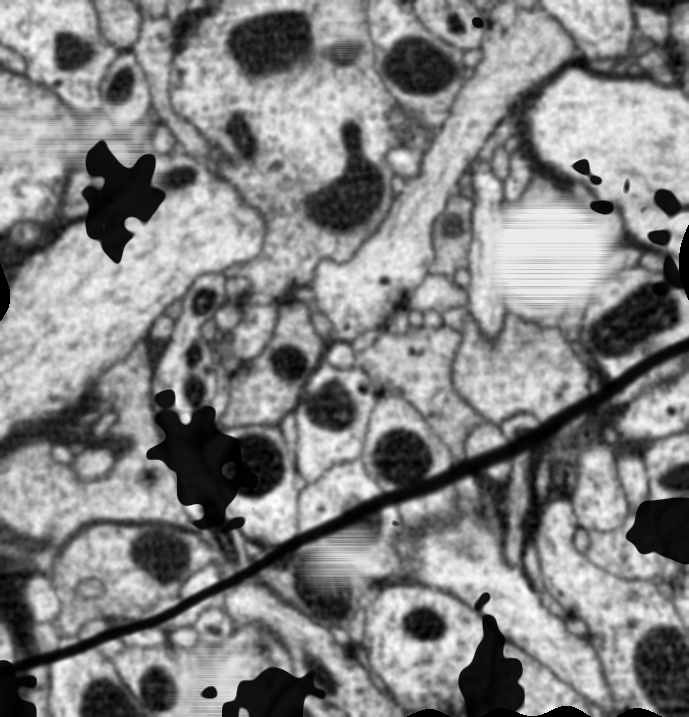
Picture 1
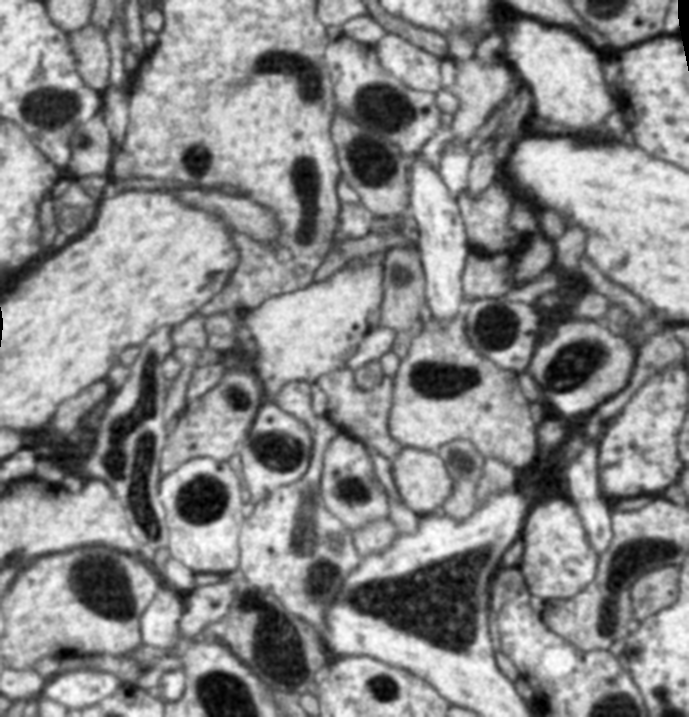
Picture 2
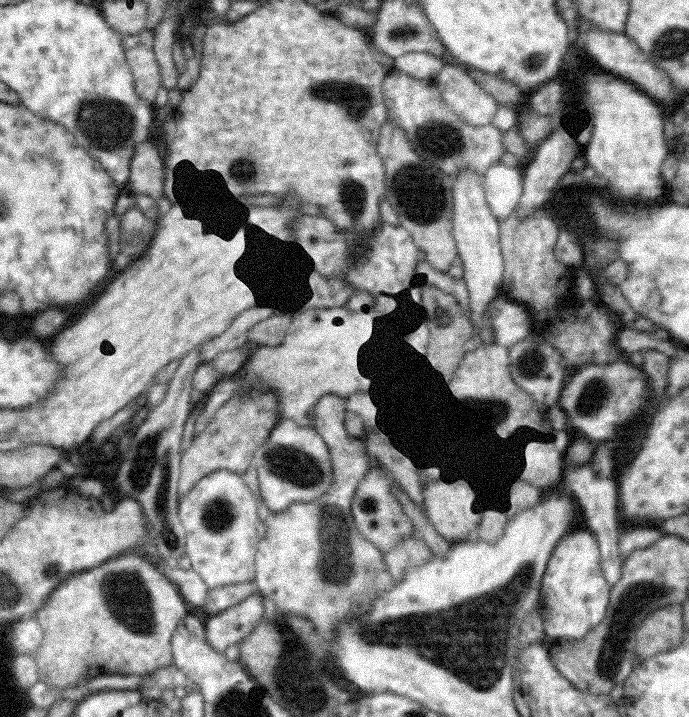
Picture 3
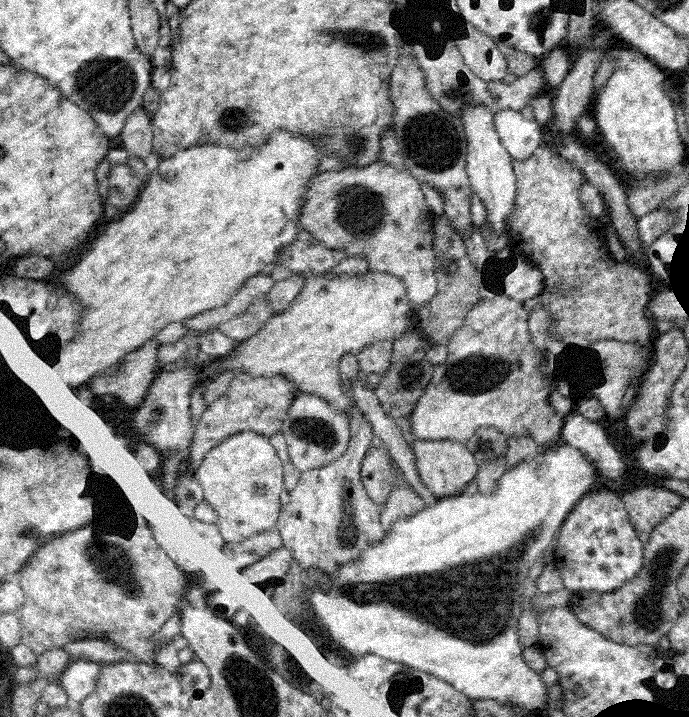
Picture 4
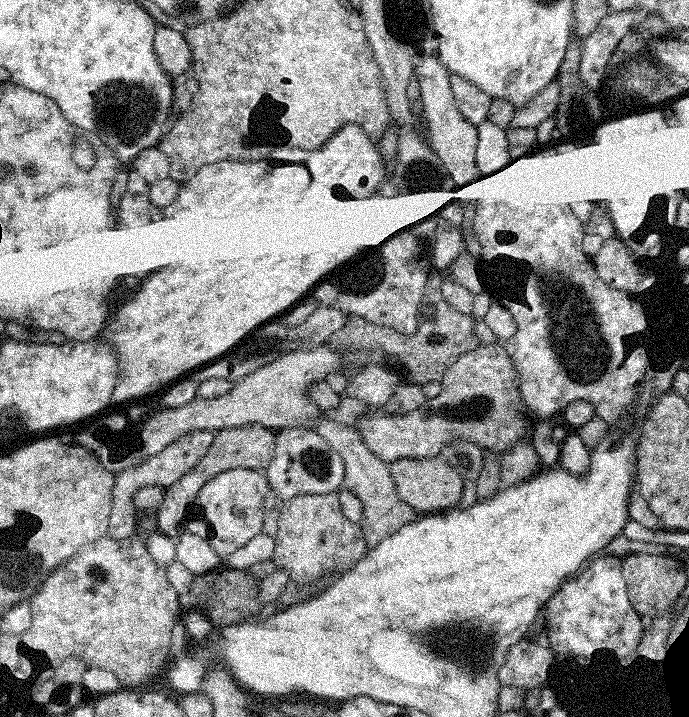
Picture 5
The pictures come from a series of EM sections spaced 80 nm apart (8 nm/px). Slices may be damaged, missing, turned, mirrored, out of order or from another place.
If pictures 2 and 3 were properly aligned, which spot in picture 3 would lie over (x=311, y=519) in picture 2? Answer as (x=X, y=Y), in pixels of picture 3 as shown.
(x=341, y=546)

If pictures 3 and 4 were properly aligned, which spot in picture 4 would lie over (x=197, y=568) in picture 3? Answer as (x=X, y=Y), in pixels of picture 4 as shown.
(x=217, y=524)

